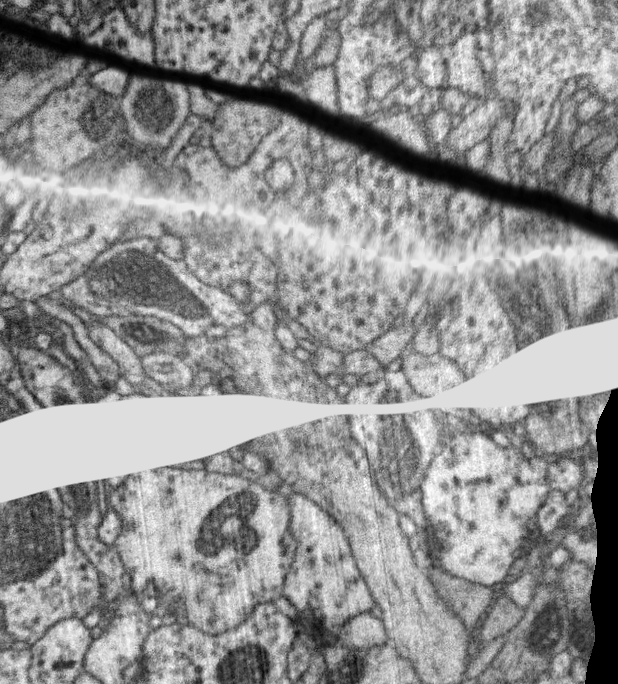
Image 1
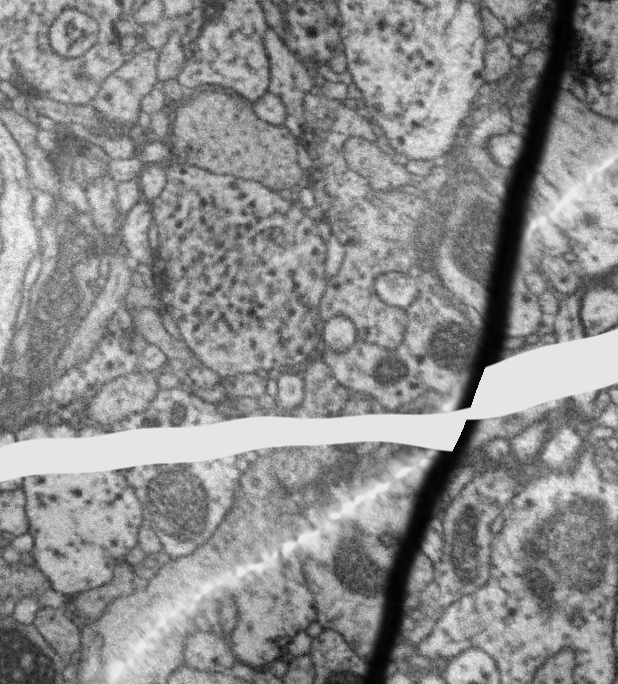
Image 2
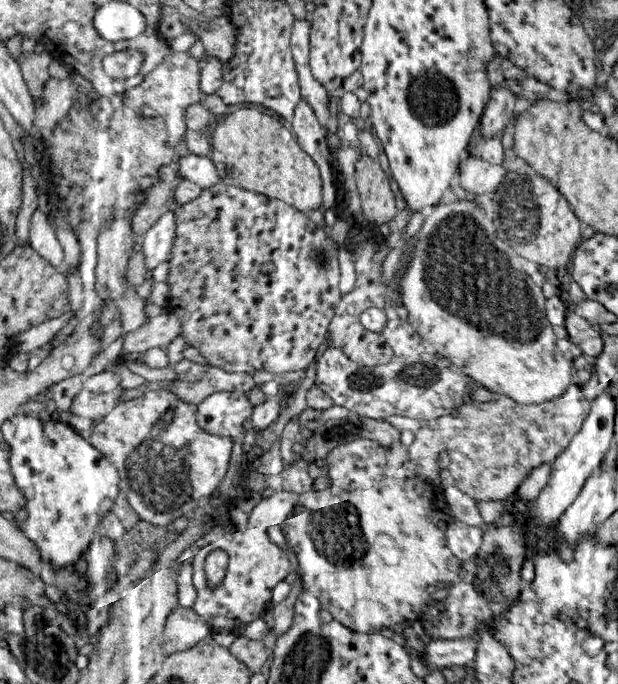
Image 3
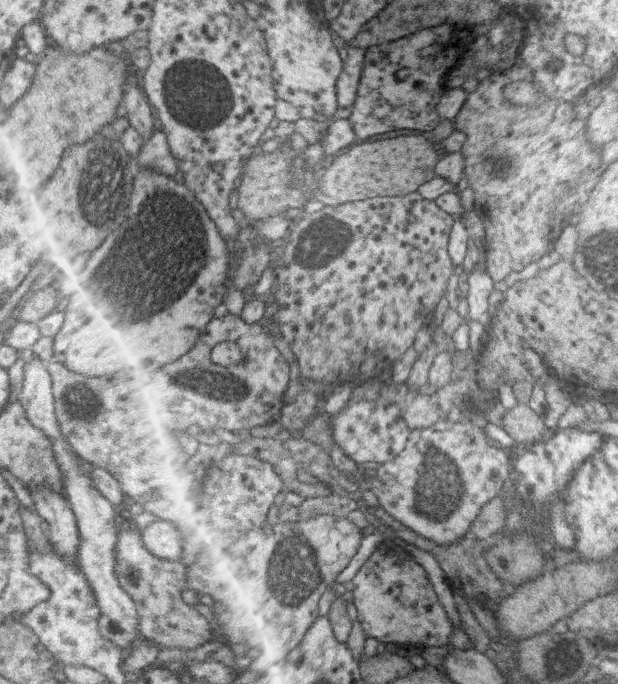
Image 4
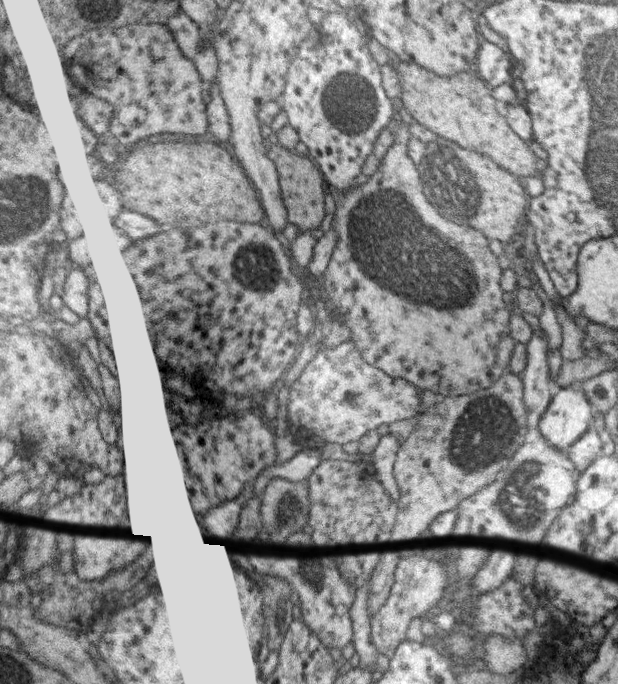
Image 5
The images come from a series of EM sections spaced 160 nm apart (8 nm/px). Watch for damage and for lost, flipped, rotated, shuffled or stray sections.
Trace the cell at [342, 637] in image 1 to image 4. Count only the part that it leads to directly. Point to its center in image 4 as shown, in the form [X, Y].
[472, 672]

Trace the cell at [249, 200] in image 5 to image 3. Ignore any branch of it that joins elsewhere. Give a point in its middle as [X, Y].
[253, 151]

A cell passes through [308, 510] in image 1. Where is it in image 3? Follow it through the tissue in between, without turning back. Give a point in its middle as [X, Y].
[256, 567]

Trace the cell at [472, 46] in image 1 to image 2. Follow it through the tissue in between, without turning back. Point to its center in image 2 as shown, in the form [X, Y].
[121, 100]

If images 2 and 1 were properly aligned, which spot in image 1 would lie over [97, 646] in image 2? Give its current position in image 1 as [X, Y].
[454, 637]

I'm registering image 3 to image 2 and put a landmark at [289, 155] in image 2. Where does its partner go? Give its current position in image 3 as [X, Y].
[307, 177]

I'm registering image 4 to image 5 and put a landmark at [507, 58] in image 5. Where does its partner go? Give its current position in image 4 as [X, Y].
[13, 30]

